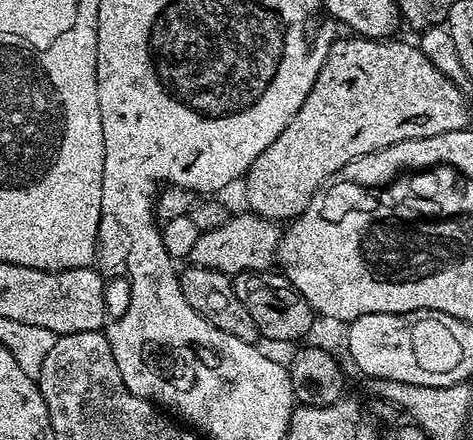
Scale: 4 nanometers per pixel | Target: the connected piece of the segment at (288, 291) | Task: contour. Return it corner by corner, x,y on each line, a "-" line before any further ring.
244,271
243,273
239,273
238,275
232,276
233,280
233,288
235,289
235,297
239,297
239,301
243,301
243,305
247,309
247,313
251,313
251,317
255,321
255,325
259,325
259,333
261,334
261,339
267,341
267,339
270,339
273,343
293,343
296,344
298,341
296,339
301,339
304,337
305,334
308,333
309,330
313,327
313,319
315,320
315,312
313,310
313,307
309,302
307,302
306,299
303,298
299,294
299,292
296,291
295,288
291,285
291,281
287,281
284,277
284,274
276,273
277,275
273,275
274,273
262,273
260,271

